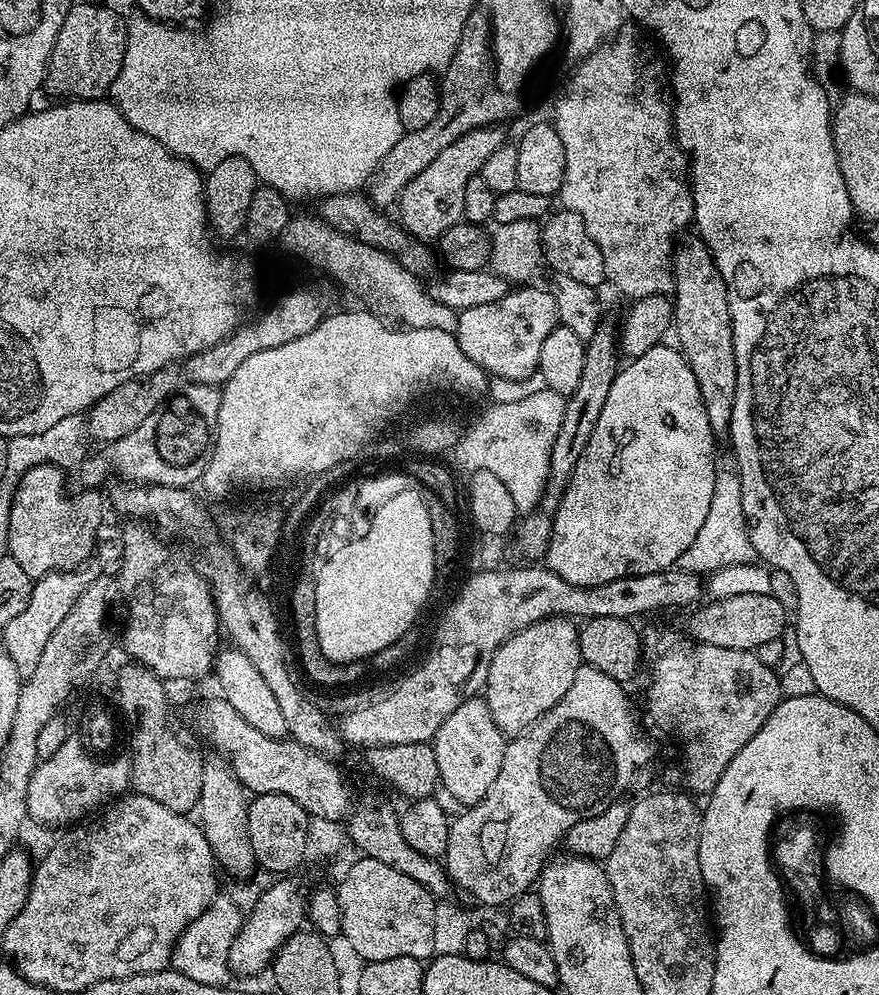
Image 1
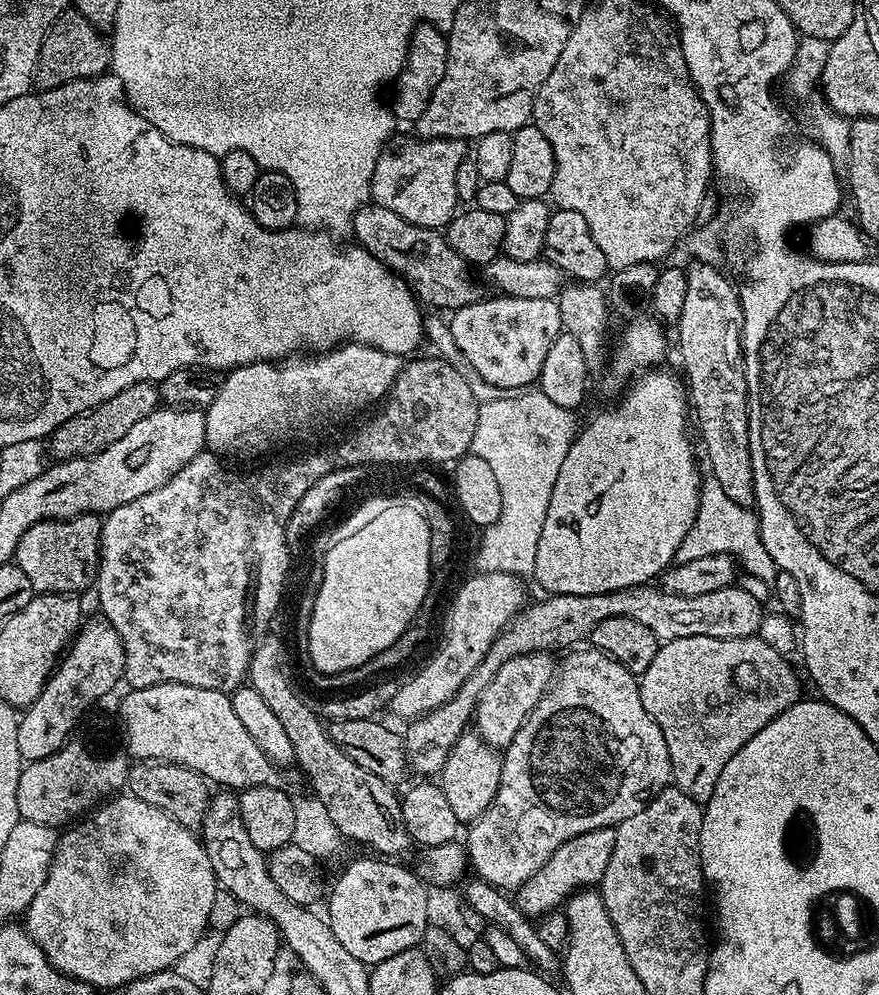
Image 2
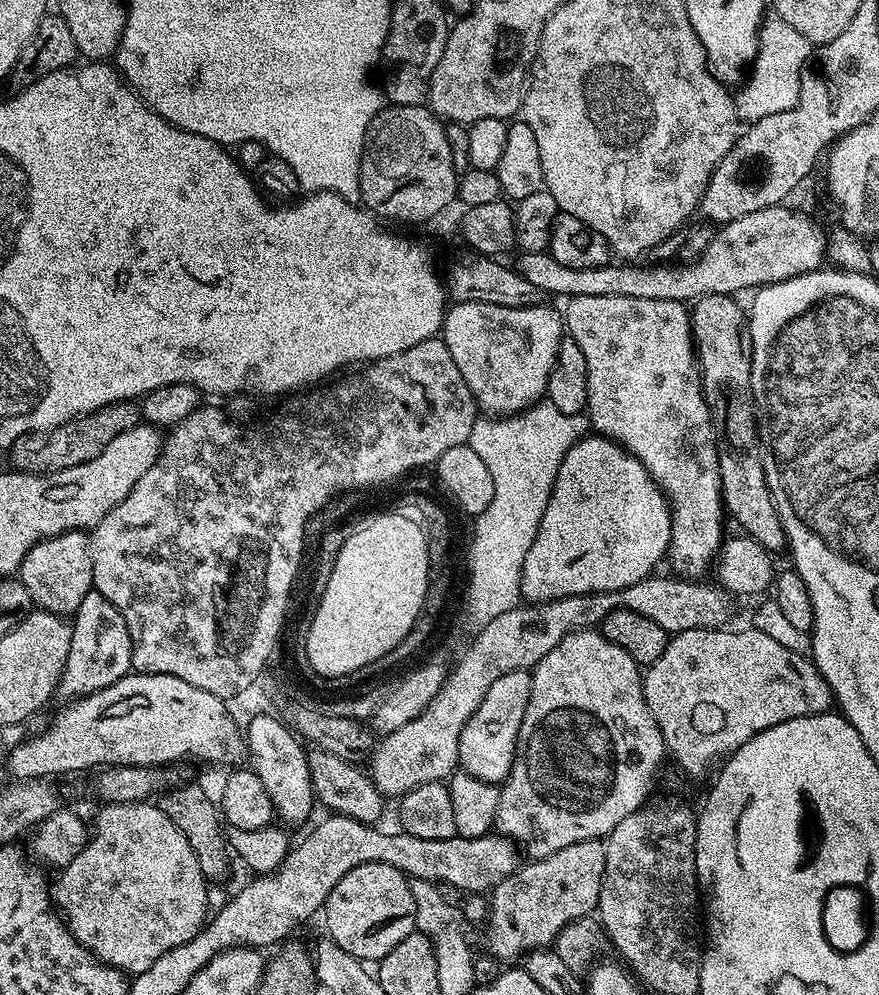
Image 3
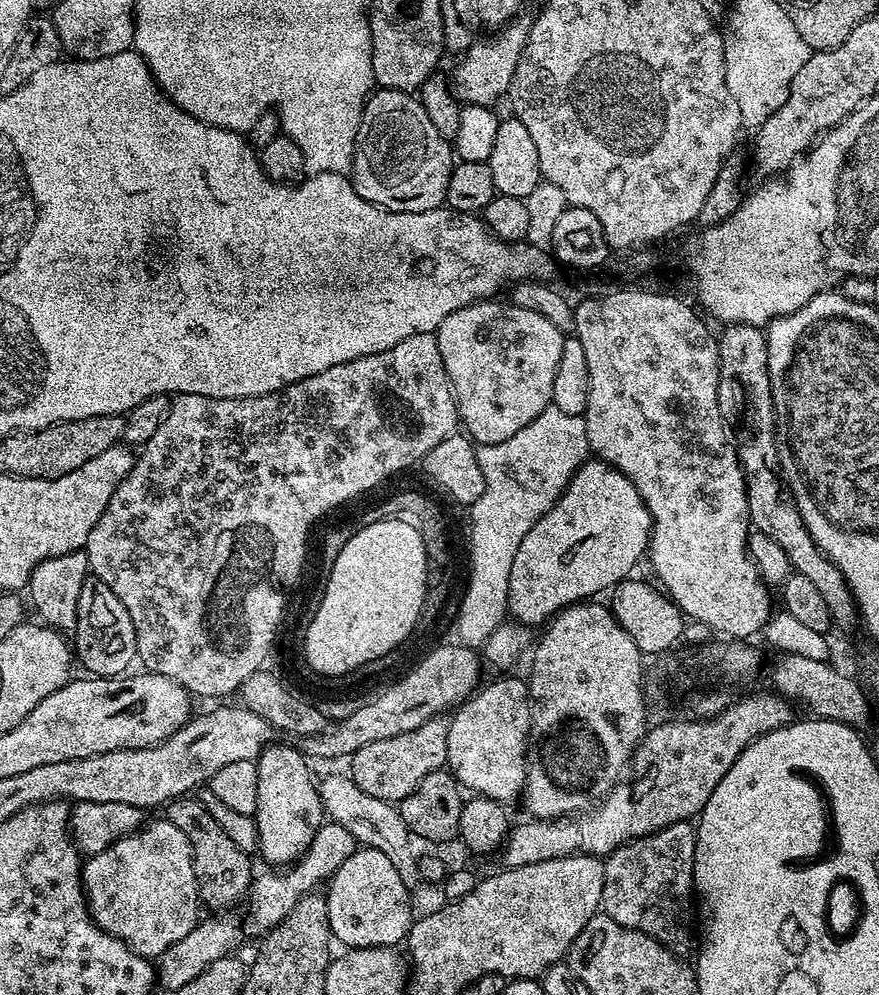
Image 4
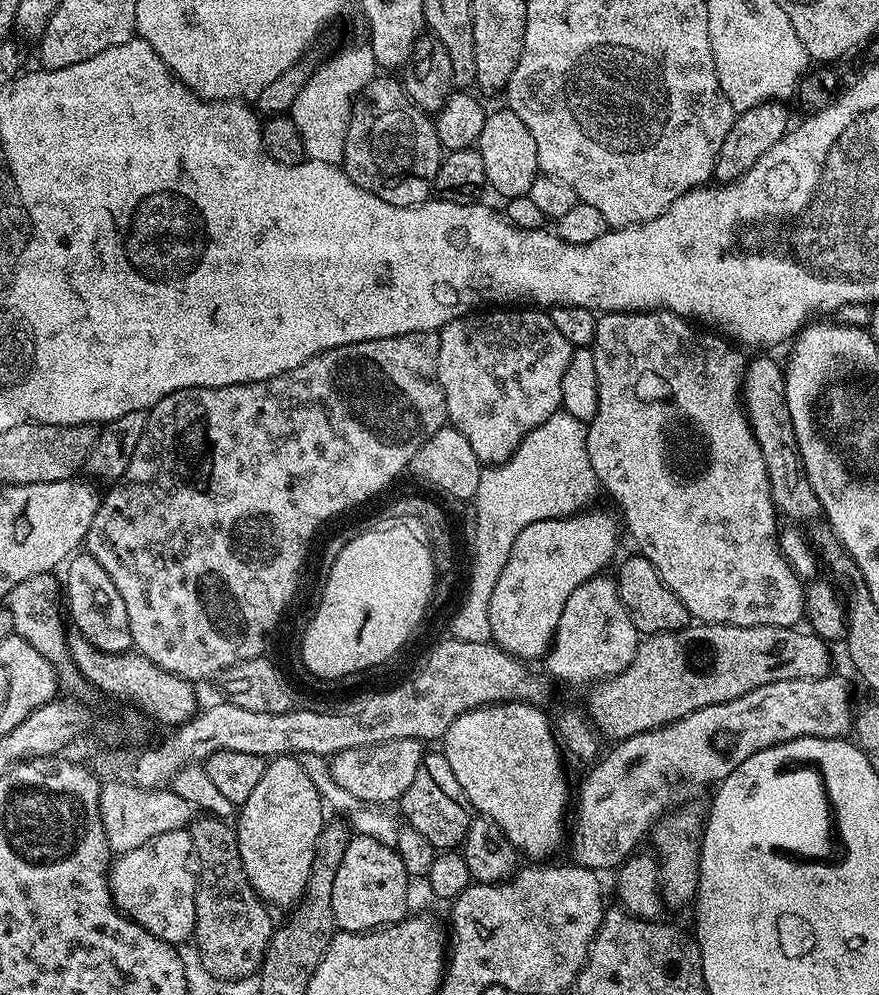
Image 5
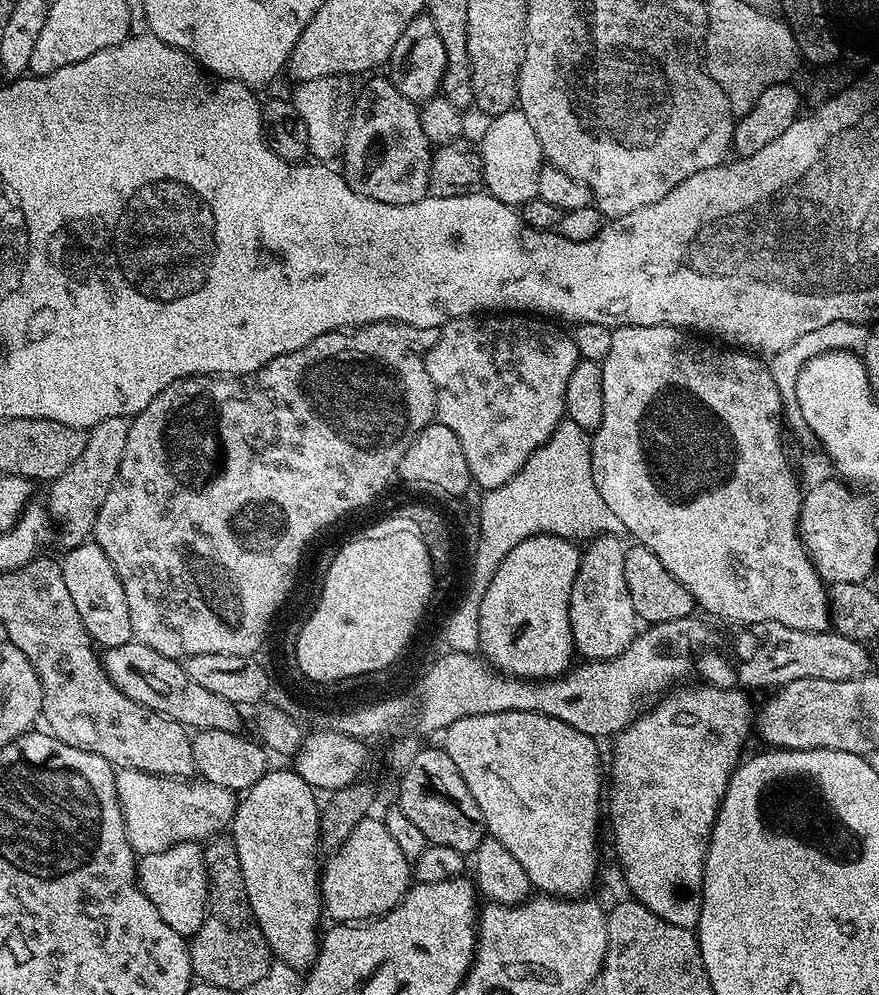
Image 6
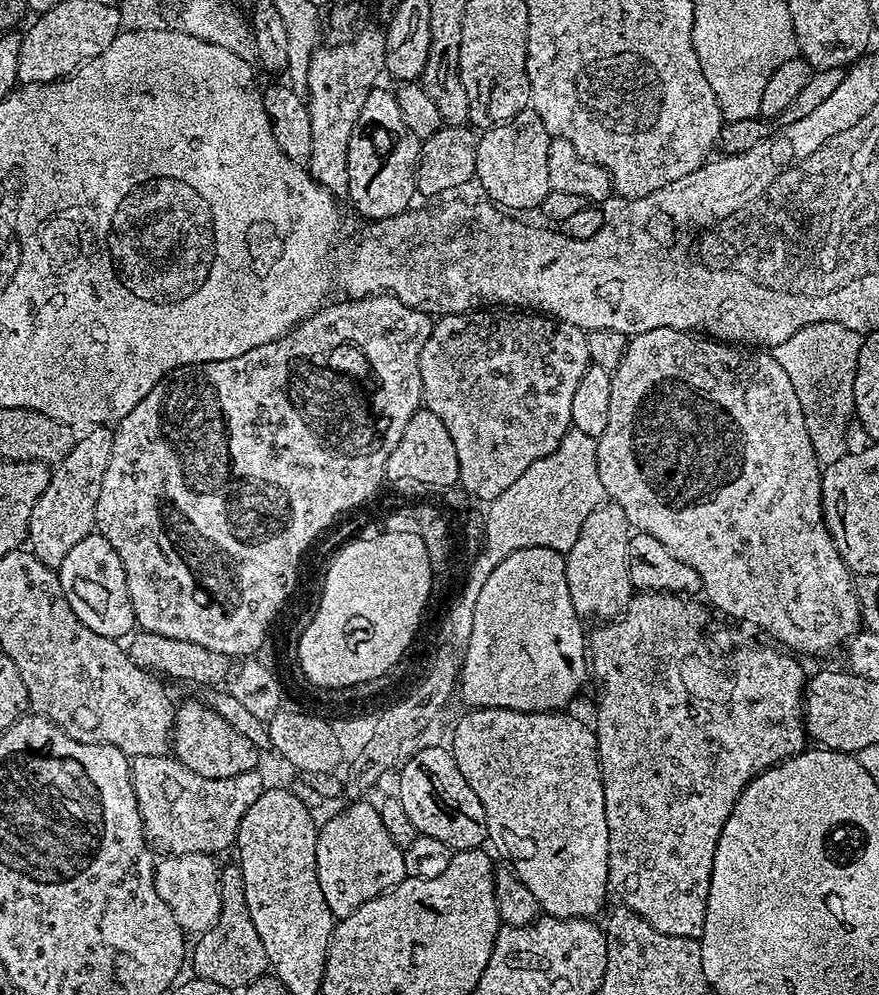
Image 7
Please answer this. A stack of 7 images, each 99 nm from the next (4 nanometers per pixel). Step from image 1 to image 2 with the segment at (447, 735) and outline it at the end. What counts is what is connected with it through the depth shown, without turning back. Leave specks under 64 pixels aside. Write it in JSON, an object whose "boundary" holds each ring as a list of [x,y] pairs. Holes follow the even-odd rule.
{"boundary":[[[466,730],[458,738],[438,773],[439,786],[450,801],[454,818],[461,822],[474,821],[490,806],[490,802],[494,802],[494,794],[498,794],[502,778],[501,759],[501,753],[485,742],[475,730]]]}

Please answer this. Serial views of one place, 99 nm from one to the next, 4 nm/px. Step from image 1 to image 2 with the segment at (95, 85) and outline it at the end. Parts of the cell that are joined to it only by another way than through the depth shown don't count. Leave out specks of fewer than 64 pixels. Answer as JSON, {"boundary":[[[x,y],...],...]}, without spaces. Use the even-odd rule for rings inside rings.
{"boundary":[[[70,6],[48,28],[38,54],[32,83],[37,89],[57,88],[75,80],[89,80],[92,76],[102,76],[110,68],[110,44],[105,33],[94,27],[75,6]]]}

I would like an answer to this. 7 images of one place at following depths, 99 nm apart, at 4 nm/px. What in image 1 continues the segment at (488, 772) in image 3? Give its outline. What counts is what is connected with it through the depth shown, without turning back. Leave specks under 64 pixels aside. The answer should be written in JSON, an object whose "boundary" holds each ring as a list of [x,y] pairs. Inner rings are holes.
{"boundary":[[[550,616],[537,624],[515,632],[490,658],[486,699],[490,714],[505,737],[519,736],[543,712],[562,702],[562,694],[570,690],[574,674],[582,666],[580,633],[571,619]]]}

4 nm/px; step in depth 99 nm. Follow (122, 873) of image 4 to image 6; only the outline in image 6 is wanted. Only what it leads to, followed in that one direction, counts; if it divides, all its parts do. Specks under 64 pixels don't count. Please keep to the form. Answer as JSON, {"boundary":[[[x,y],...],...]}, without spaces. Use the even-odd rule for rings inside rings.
{"boundary":[[[199,843],[170,846],[165,852],[139,857],[136,878],[170,930],[185,938],[195,936],[208,912],[208,871],[204,865],[204,849]]]}

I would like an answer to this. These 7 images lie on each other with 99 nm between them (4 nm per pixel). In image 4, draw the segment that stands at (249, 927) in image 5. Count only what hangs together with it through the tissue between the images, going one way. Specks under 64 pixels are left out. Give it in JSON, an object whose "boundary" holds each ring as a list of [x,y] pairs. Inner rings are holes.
{"boundary":[[[181,798],[171,801],[166,808],[166,818],[182,834],[188,836],[192,847],[192,865],[196,875],[196,885],[200,895],[201,905],[208,910],[232,910],[236,903],[247,897],[254,879],[249,853],[243,852],[226,835],[226,830],[214,822],[214,814],[206,810],[199,798]]]}

